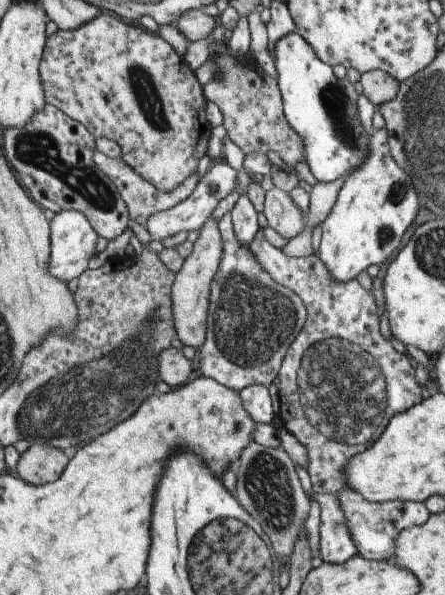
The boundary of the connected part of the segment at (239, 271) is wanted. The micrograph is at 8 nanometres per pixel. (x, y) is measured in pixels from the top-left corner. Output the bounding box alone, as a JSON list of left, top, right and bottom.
[199,214,307,391]

